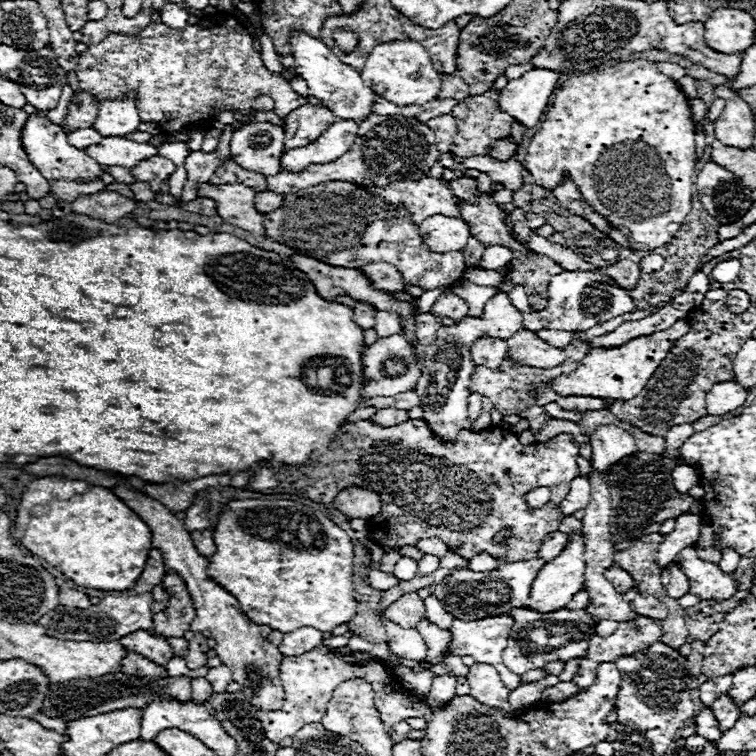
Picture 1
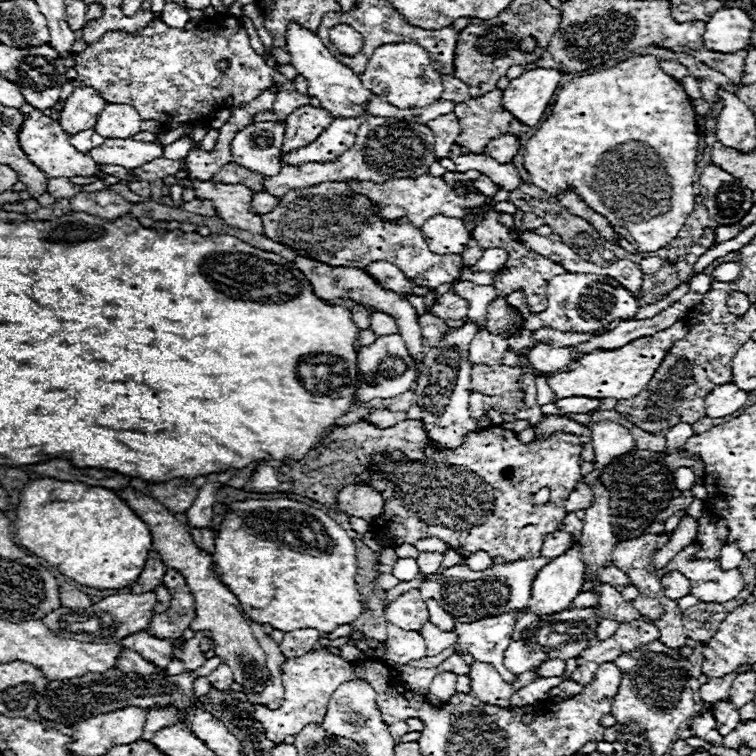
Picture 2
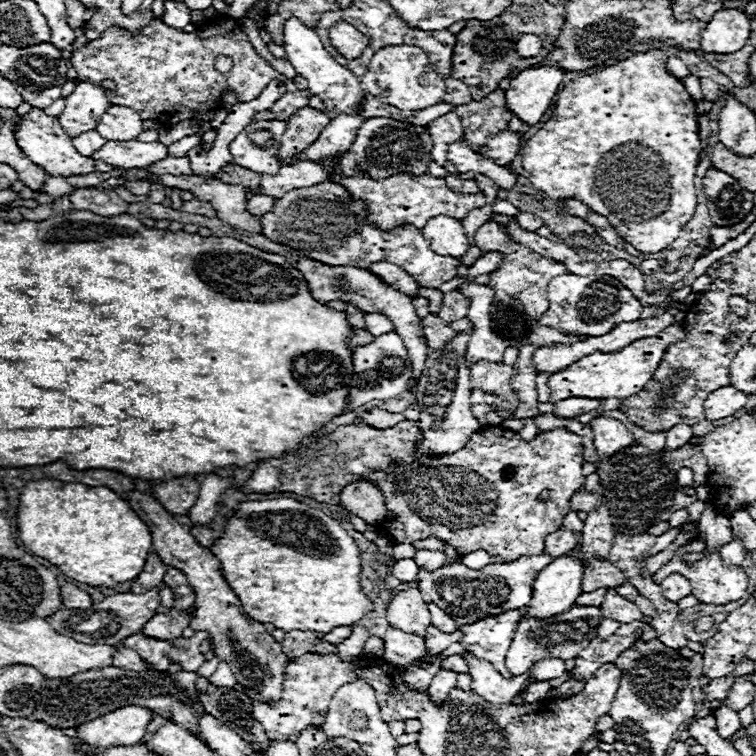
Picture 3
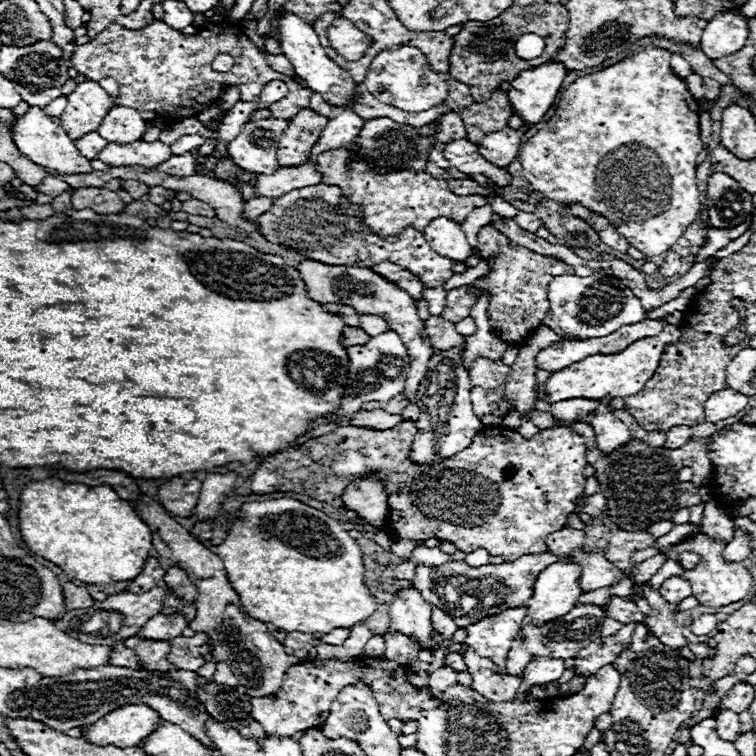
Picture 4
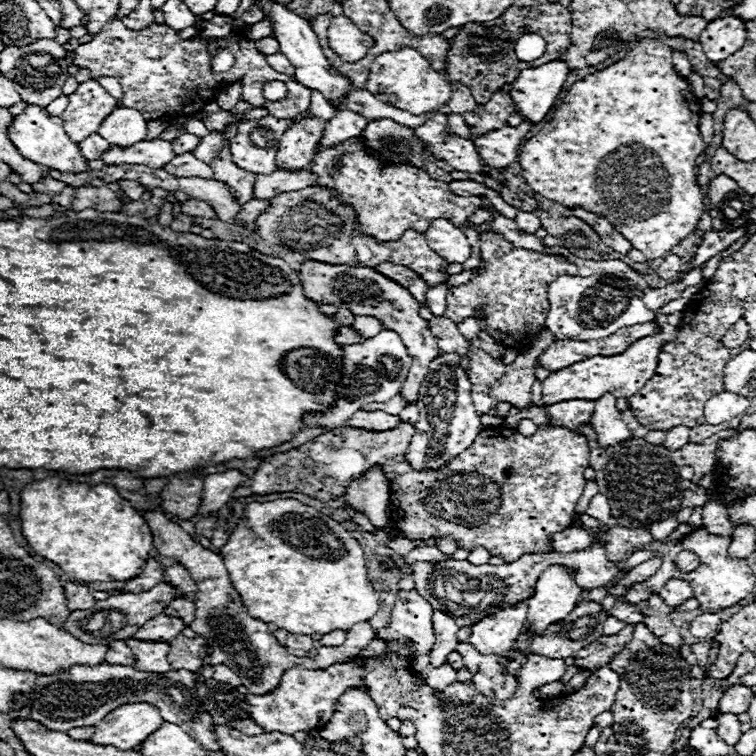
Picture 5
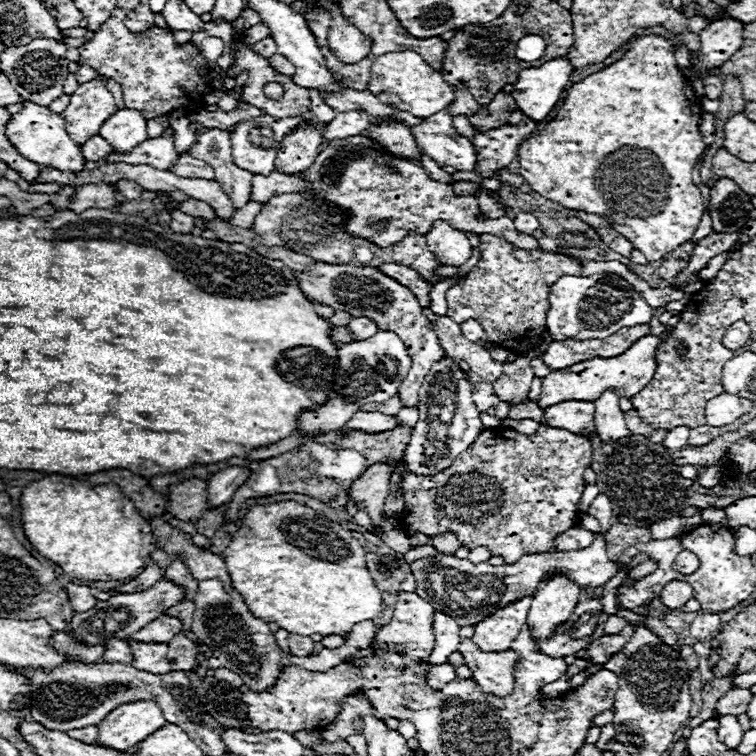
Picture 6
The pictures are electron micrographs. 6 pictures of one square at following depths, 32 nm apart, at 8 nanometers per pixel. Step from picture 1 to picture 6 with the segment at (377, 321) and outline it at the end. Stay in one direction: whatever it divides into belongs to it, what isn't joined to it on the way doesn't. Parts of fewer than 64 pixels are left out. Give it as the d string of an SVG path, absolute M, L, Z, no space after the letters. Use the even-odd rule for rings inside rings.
M352 318L346 324L346 330L354 336L354 340L362 340L362 338L370 338L370 334L376 334L378 328L368 320L368 318Z

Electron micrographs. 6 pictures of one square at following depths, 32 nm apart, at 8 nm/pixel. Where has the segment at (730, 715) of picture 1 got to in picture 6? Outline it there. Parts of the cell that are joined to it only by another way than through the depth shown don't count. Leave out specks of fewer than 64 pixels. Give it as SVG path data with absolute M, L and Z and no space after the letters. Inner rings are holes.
M722 716L722 718L718 718L718 724L720 724L718 726L718 740L724 742L728 748L736 750L742 742L742 736L744 736L744 732L738 724L738 718L736 716Z

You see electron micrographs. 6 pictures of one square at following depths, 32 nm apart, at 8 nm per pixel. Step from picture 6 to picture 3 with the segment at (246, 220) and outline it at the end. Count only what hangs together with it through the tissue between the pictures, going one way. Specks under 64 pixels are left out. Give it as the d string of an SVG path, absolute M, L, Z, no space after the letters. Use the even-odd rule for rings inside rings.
M256 194L256 196L250 198L246 210L248 210L250 214L254 214L254 216L262 216L262 214L270 212L272 206L274 206L274 198L270 198L270 196L262 196L262 194Z

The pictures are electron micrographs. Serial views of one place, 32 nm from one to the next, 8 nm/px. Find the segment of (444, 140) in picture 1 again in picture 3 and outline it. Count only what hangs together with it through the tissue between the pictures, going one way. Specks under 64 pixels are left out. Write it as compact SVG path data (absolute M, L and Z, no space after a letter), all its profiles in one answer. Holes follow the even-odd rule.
M450 112L444 114L442 118L430 122L430 134L434 138L434 148L432 148L432 160L440 166L446 164L446 146L460 140L464 134L464 128L458 114Z

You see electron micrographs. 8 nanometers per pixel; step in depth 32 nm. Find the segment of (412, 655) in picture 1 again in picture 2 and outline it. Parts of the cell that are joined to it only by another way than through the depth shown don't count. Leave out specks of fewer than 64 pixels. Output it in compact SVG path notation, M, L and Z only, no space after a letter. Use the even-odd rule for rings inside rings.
M388 624L388 638L384 644L386 644L384 660L394 662L398 666L426 656L424 638L418 632L406 632L394 624Z

